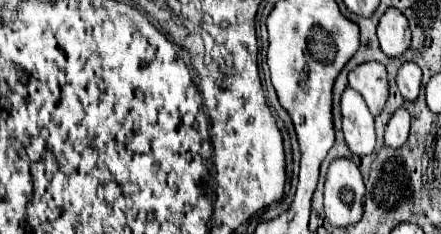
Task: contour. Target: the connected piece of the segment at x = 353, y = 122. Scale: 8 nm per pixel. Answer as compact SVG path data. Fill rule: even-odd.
M347 87L341 97L343 113L343 133L353 155L369 155L375 147L375 127L373 115L369 113L363 97Z

